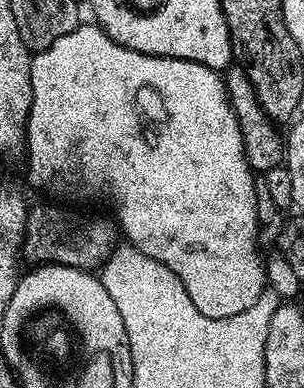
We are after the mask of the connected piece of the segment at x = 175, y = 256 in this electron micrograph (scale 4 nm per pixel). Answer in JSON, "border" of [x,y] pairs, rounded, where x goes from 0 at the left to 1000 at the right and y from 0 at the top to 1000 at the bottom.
{"border":[[[316,59],[257,62],[247,80],[234,80],[220,90],[207,90],[194,101],[181,101],[181,111],[168,111],[151,126],[118,129],[105,139],[109,160],[102,162],[102,296],[89,307],[89,338],[82,340],[82,392],[89,397],[89,418],[95,415],[95,466],[122,487],[138,487],[148,497],[164,497],[164,510],[197,513],[214,523],[240,523],[227,518],[293,518],[306,508],[306,466],[359,505],[365,526],[385,536],[382,577],[391,582],[395,598],[405,603],[408,619],[421,629],[441,631],[457,647],[470,647],[470,657],[497,657],[497,668],[510,668],[523,678],[536,678],[563,698],[576,698],[576,709],[602,729],[602,740],[615,750],[615,760],[628,760],[628,781],[641,781],[641,791],[655,791],[655,802],[668,802],[668,812],[684,817],[757,817],[760,812],[786,812],[786,802],[813,802],[813,791],[826,791],[826,781],[839,781],[859,765],[862,755],[878,745],[878,716],[872,711],[872,683],[865,662],[845,655],[845,487],[852,497],[852,477],[832,469],[839,459],[836,438],[819,433],[819,412],[806,405],[806,381],[799,379],[799,348],[786,338],[786,317],[773,286],[753,263],[753,247],[740,232],[740,211],[730,191],[694,173],[668,173],[668,162],[641,162],[638,157],[605,157],[602,152],[563,152],[559,147],[513,147],[510,142],[484,142],[461,137],[441,126],[405,121],[391,111],[378,111],[378,101],[365,101],[332,77],[332,67]]]}

